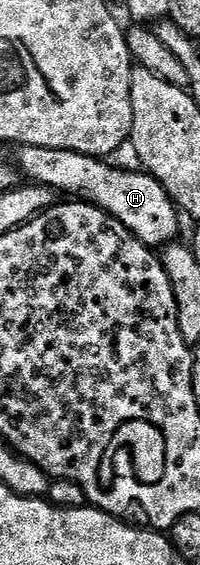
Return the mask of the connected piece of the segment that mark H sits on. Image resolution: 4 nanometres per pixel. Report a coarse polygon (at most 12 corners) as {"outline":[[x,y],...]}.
{"outline":[[20,146],[28,183],[98,206],[146,246],[179,236],[152,174],[57,148]]}

